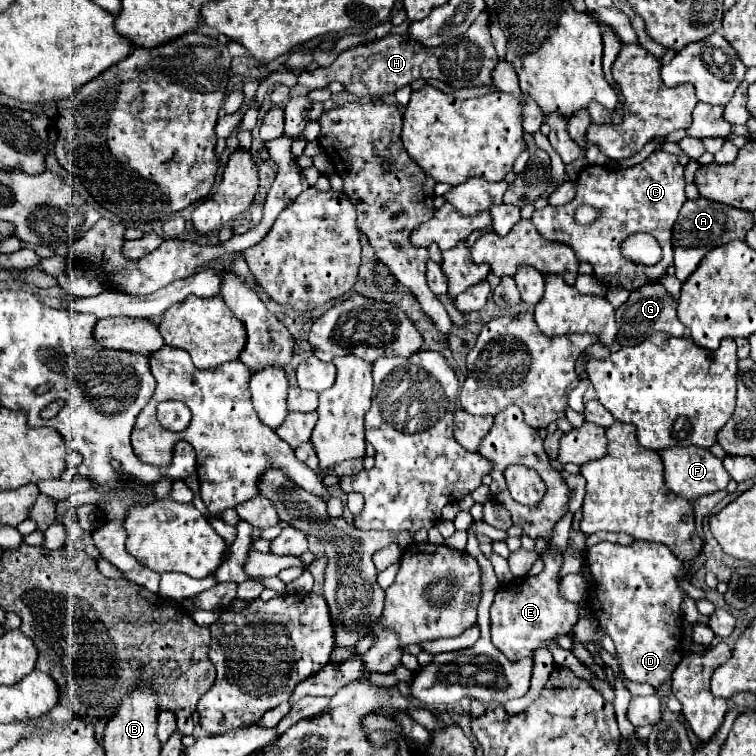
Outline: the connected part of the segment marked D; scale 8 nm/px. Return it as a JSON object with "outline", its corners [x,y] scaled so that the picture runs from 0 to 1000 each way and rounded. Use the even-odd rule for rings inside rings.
{"outline":[[[841,714],[833,722],[817,720],[791,720],[775,728],[767,762],[778,772],[778,791],[783,791],[783,810],[791,817],[794,831],[812,847],[815,870],[825,894],[836,902],[857,902],[865,910],[886,902],[894,878],[902,873],[899,841],[902,841],[902,815],[899,799],[905,783],[897,778],[894,765],[902,762],[902,743],[878,720],[862,720]]]}

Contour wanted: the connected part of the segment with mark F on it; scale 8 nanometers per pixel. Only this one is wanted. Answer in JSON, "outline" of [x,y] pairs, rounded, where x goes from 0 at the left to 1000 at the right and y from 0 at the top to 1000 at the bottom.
{"outline":[[[907,590],[907,593],[881,593],[873,598],[876,611],[878,611],[878,638],[881,643],[907,659],[907,661],[921,661],[923,656],[931,653],[944,653],[950,648],[958,648],[960,640],[966,638],[963,624],[955,616],[955,608],[947,606],[939,595],[923,593],[923,590]]]}

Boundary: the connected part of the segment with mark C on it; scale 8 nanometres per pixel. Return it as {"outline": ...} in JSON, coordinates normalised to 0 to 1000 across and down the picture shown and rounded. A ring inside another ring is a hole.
{"outline":[[[862,201],[849,217],[812,225],[799,220],[775,220],[765,233],[765,254],[762,262],[746,272],[722,272],[709,278],[704,294],[712,307],[730,320],[751,323],[767,347],[780,347],[786,352],[786,362],[802,378],[825,378],[831,384],[841,384],[854,373],[865,373],[881,362],[881,354],[890,349],[889,306],[897,288],[897,280],[907,265],[905,257],[905,222],[892,204]],[[767,272],[786,272],[794,286],[783,296],[765,296],[759,283]],[[854,307],[862,310],[873,328],[876,344],[870,352],[844,352],[828,339],[823,339],[823,317],[833,310]]]}

